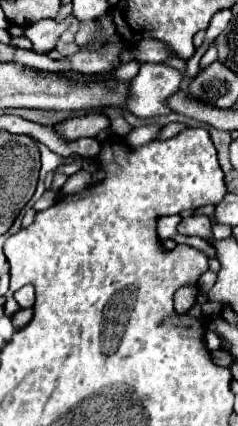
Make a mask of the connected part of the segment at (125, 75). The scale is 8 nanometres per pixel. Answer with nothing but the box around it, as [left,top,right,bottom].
[108,60,140,80]

